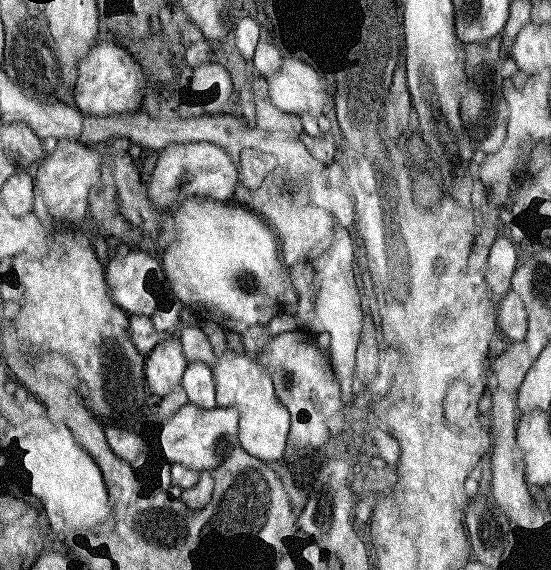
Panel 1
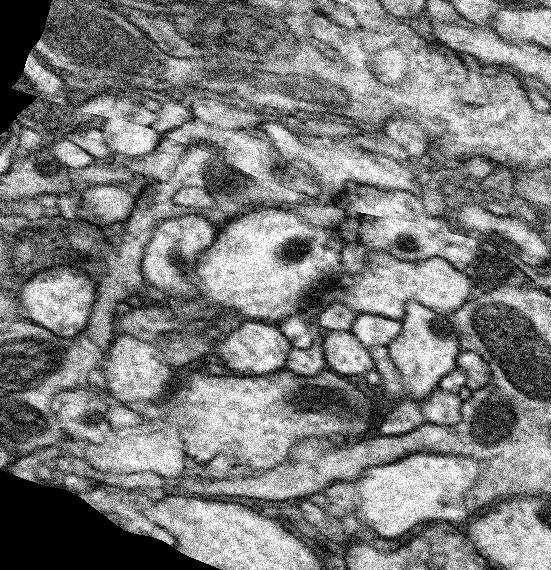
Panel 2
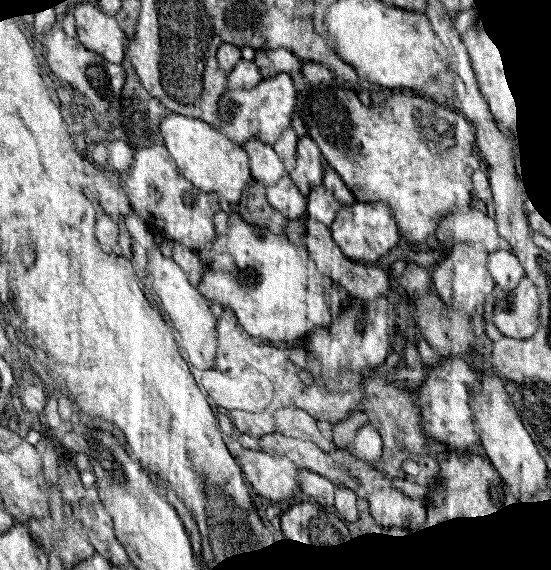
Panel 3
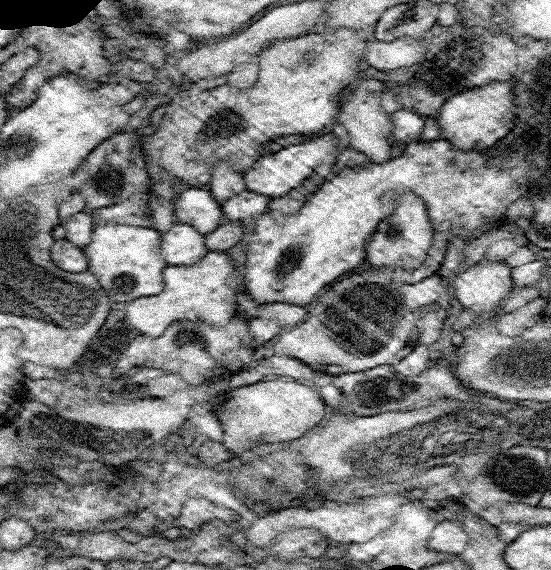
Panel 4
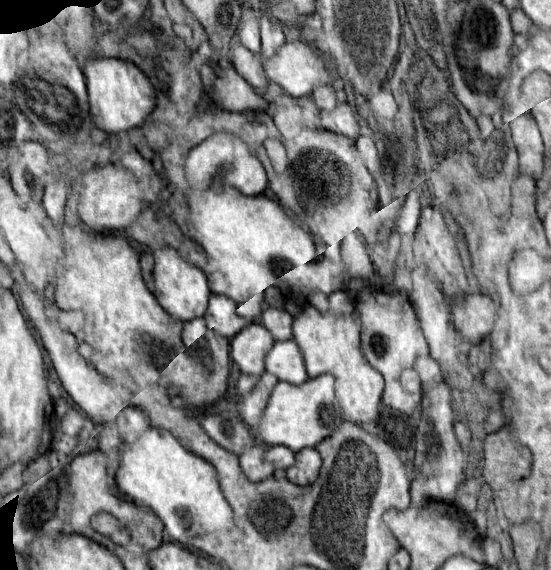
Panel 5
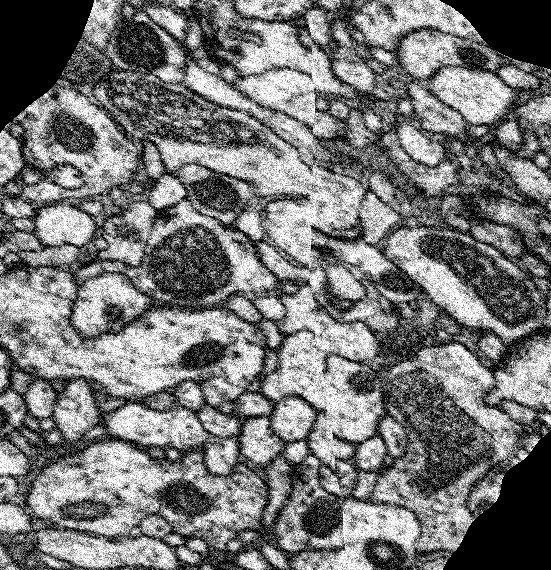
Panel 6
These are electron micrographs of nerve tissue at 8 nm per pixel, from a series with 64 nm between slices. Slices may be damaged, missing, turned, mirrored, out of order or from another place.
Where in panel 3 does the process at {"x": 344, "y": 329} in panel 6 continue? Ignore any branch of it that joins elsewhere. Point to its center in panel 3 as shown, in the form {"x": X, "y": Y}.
{"x": 210, "y": 161}

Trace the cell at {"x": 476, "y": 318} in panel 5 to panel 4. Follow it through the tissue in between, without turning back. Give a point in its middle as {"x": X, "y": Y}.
{"x": 216, "y": 453}

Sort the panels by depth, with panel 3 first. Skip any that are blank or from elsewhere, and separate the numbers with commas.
3, 1, 2, 5, 4, 6

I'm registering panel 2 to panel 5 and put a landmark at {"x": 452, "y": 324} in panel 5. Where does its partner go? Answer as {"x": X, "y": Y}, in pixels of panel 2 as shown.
{"x": 400, "y": 159}

